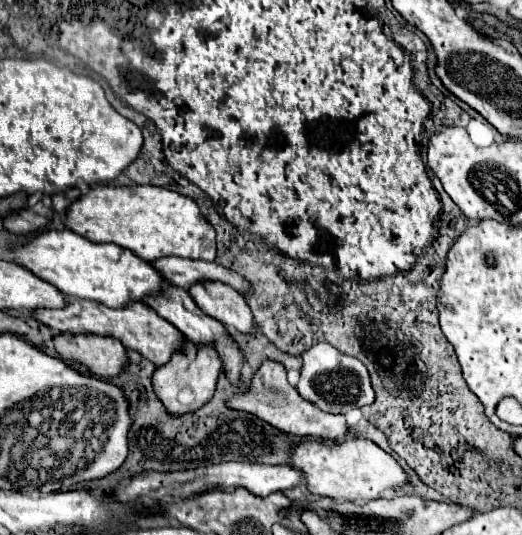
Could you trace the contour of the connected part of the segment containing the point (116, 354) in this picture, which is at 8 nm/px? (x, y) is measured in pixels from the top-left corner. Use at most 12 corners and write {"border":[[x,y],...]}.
{"border":[[60,332],[54,348],[98,378],[114,378],[126,362],[116,338]]}

